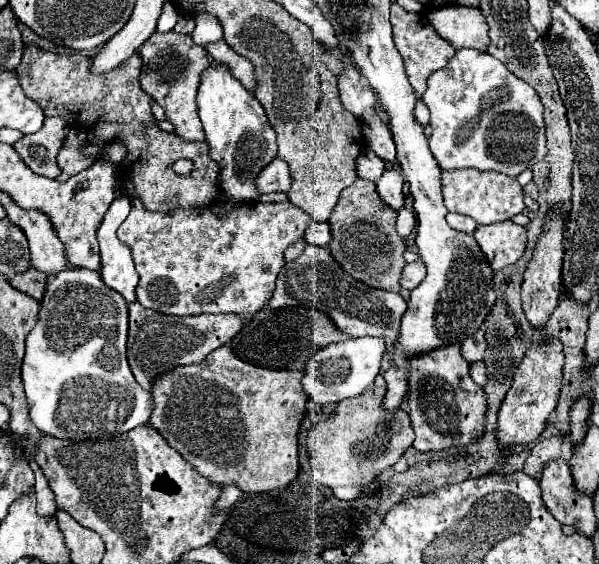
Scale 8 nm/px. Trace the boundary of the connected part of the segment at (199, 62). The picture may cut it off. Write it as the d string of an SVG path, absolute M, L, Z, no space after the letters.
M169 31L169 33L153 33L141 45L139 55L143 59L139 83L141 83L143 91L149 93L165 109L165 119L173 123L175 135L183 137L185 141L201 141L201 137L205 139L203 127L201 127L199 115L197 115L195 95L197 95L197 87L201 83L199 79L201 79L203 71L209 69L209 65L213 65L207 51L201 45L195 45L191 35L181 35L181 33Z

